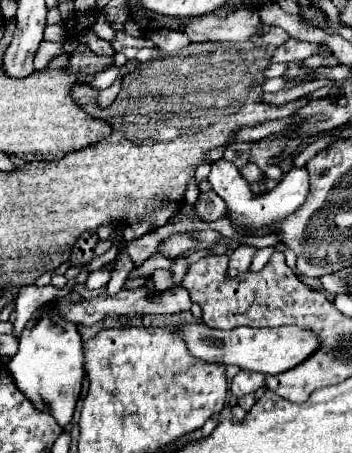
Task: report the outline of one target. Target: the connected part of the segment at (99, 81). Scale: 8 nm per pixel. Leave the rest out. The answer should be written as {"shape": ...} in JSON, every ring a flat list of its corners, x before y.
{"shape":[[113,65,113,67,109,67,107,71,103,71,103,73,99,73,99,75,95,75,93,79,89,79,89,83,93,85,93,87,97,87,97,89,107,89,107,87,111,87,115,81,117,81,117,77,121,73,121,67,117,67,117,65]]}

